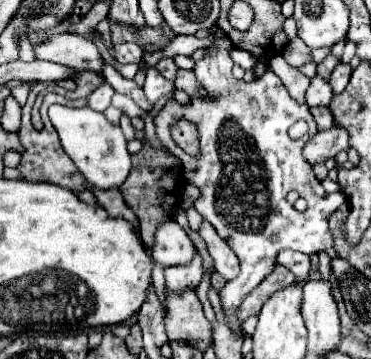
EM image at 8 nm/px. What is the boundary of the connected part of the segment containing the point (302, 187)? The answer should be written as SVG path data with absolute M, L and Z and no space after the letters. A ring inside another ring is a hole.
M224 34L222 40L208 46L208 54L202 58L204 64L194 66L200 84L210 92L208 100L192 100L188 108L170 100L158 112L154 122L162 145L182 160L186 182L200 190L194 208L216 228L240 260L240 276L222 288L220 300L230 330L242 336L236 316L242 298L246 298L246 294L274 270L274 260L280 250L290 248L310 256L332 248L334 240L328 228L328 218L342 206L346 196L342 192L326 194L312 166L302 156L304 144L318 132L308 106L298 104L288 94L282 80L270 70L250 84L236 80L232 76L234 62L230 58L230 48L234 46L230 46L230 38ZM178 118L186 118L198 126L202 146L198 158L188 156L174 144L170 126ZM298 120L308 122L308 132L294 140L288 130ZM290 190L296 190L306 198L306 212L296 212L294 206L286 202Z

